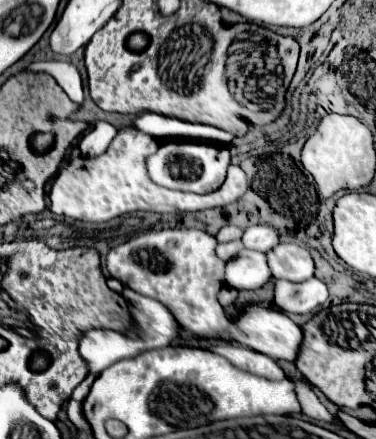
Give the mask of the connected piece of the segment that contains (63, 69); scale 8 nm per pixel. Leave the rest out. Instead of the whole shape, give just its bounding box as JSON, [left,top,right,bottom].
[26,60,84,102]

